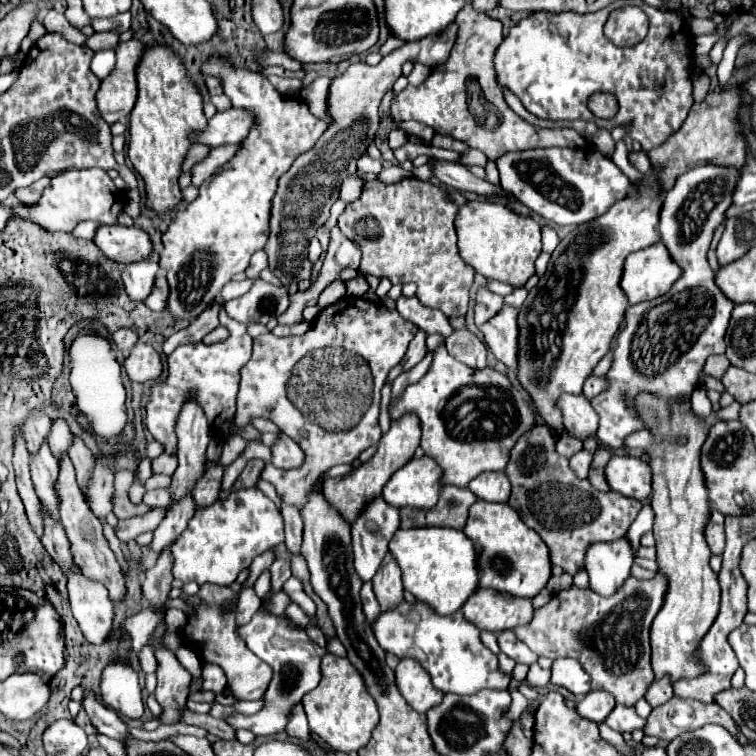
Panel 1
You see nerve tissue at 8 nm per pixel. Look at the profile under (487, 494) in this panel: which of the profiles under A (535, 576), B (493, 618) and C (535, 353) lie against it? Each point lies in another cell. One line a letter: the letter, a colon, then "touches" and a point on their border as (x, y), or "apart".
A: touches (492, 501)
B: apart
C: apart

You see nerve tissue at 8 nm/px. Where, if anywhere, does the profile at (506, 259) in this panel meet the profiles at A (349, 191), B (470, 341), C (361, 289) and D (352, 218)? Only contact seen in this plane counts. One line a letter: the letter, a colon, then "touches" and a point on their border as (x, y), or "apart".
A: apart
B: apart
C: apart
D: touches (457, 243)

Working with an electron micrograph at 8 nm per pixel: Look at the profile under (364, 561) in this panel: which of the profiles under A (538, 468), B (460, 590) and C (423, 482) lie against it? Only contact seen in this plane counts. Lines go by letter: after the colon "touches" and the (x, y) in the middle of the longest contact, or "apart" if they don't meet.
A: apart
B: touches (392, 538)
C: touches (389, 503)

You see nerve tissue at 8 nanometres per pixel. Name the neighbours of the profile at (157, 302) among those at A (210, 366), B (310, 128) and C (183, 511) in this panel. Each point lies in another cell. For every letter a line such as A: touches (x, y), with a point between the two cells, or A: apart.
A: apart
B: touches (168, 286)
C: apart

